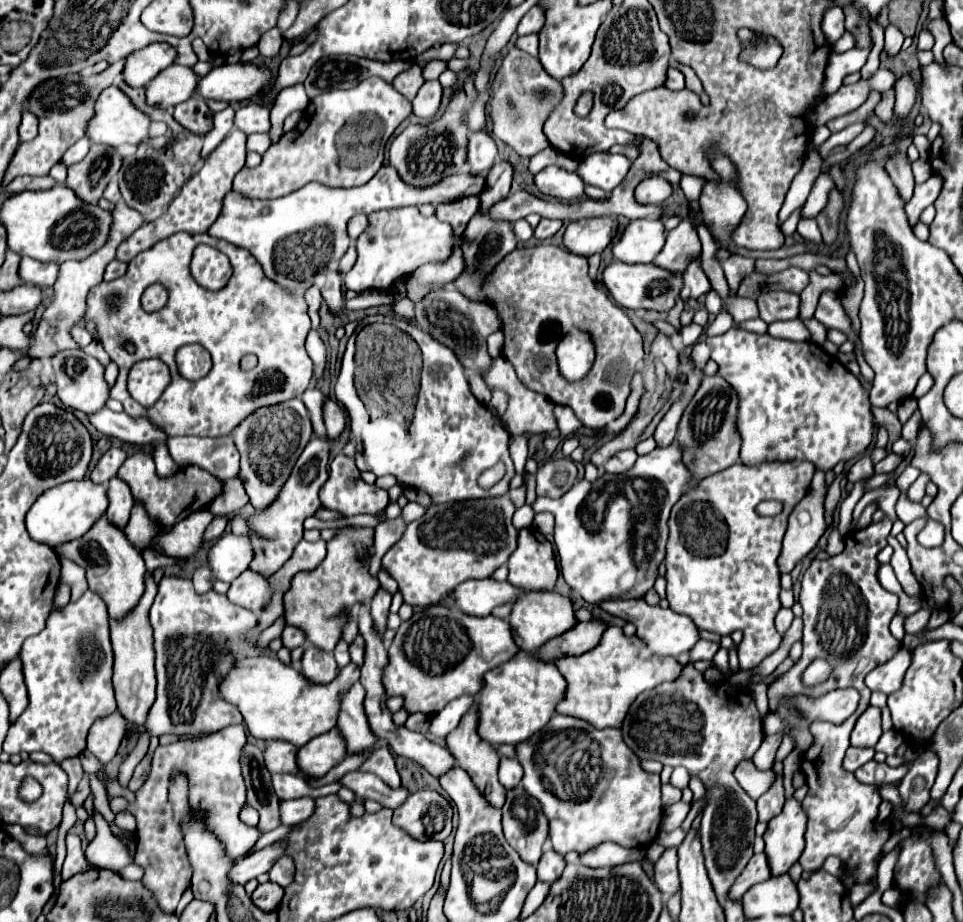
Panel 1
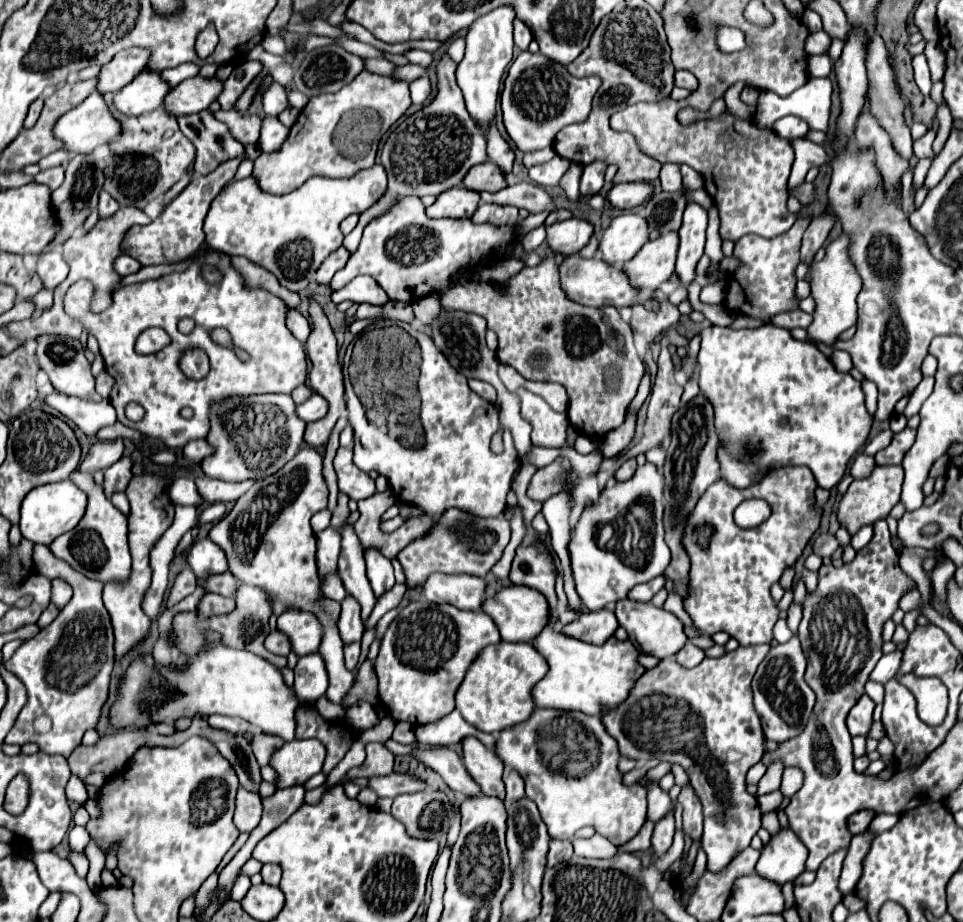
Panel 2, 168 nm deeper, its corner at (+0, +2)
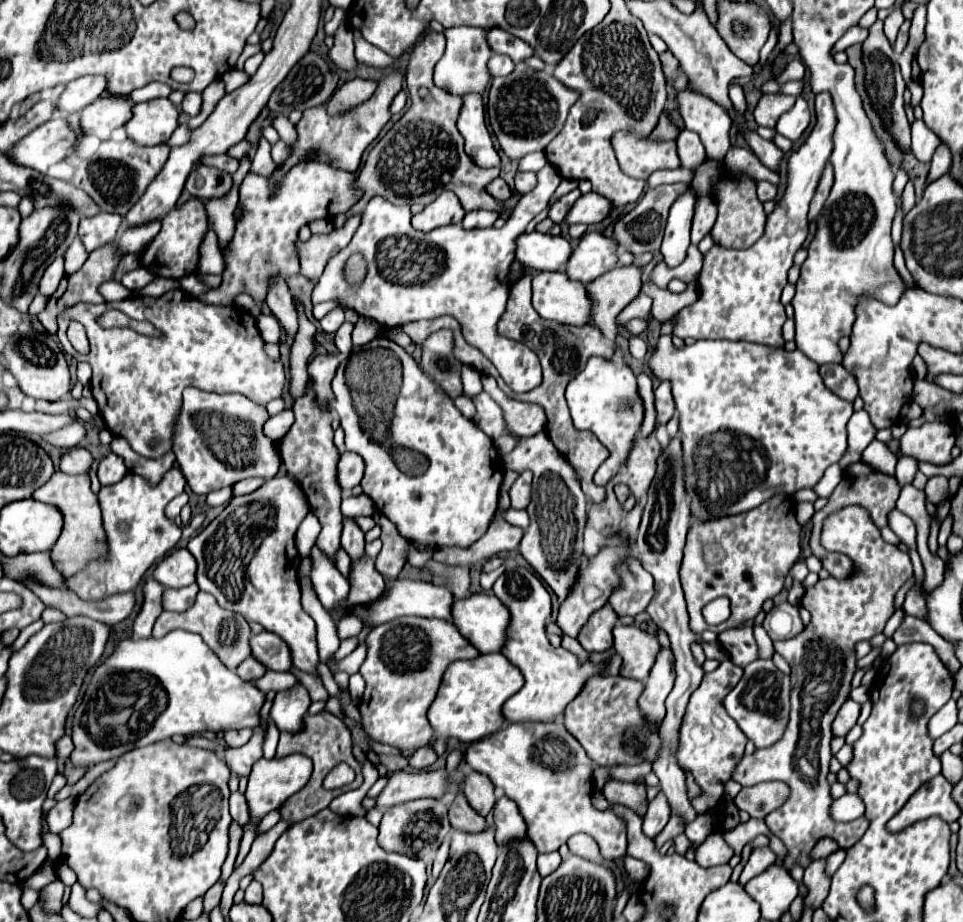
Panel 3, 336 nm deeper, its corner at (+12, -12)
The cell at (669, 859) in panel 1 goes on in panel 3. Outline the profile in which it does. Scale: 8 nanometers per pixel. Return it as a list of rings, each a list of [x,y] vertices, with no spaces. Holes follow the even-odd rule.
[[[662,792],[648,804],[648,812],[644,816],[644,834],[654,840],[670,820],[670,806]]]

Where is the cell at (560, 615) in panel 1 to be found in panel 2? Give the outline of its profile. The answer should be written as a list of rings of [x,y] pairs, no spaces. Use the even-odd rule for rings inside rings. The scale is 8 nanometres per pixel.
[[[504,586],[496,592],[494,598],[486,598],[482,604],[482,610],[494,620],[494,624],[500,630],[500,636],[504,634],[506,642],[530,642],[548,622],[548,602],[546,598],[526,586]]]

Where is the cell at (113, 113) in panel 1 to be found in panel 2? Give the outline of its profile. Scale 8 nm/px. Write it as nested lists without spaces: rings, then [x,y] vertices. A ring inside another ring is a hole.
[[[92,92],[82,104],[58,118],[54,134],[64,144],[64,150],[72,154],[88,154],[96,146],[118,138],[120,124],[108,112],[102,96]]]

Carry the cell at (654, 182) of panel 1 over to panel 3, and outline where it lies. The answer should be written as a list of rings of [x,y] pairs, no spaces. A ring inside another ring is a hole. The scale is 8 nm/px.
[[[588,192],[582,198],[576,200],[576,206],[572,206],[572,212],[568,212],[568,220],[570,224],[582,222],[582,224],[598,224],[604,218],[608,218],[612,214],[614,206],[608,198],[602,198],[596,192]]]

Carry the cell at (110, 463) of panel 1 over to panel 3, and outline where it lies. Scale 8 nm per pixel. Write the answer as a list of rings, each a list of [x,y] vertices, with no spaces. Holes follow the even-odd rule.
[[[72,448],[62,456],[60,470],[64,474],[88,474],[88,470],[92,468],[92,462],[94,462],[94,456],[86,448]]]

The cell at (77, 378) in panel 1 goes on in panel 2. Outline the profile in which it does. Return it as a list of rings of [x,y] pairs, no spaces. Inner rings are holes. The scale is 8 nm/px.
[[[38,336],[36,338],[36,358],[40,368],[48,374],[52,386],[68,396],[80,396],[86,398],[94,392],[94,376],[90,372],[90,364],[84,356],[84,346],[80,340],[68,338],[68,336]]]

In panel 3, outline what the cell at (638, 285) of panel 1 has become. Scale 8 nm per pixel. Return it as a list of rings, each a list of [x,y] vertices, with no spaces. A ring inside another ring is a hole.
[[[564,272],[534,274],[532,304],[544,320],[576,326],[592,322],[594,300],[582,282],[570,280]]]

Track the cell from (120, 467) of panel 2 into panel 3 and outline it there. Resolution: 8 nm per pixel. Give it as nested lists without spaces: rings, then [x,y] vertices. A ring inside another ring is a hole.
[[[108,454],[98,466],[98,480],[102,486],[112,486],[112,484],[120,482],[126,474],[128,474],[128,470],[124,466],[124,460],[116,454]]]

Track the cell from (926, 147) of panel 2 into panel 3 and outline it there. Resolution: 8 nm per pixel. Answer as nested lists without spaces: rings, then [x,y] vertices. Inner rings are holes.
[[[910,180],[902,192],[902,204],[904,204],[904,212],[908,212],[914,204],[916,204],[916,194],[914,194],[914,182]]]

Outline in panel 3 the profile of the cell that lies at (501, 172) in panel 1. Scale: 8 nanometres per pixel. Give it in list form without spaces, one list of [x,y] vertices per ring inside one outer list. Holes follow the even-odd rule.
[[[464,98],[464,106],[458,118],[458,130],[466,140],[466,154],[482,168],[500,166],[500,156],[494,150],[490,132],[484,122],[484,106],[482,98]]]

